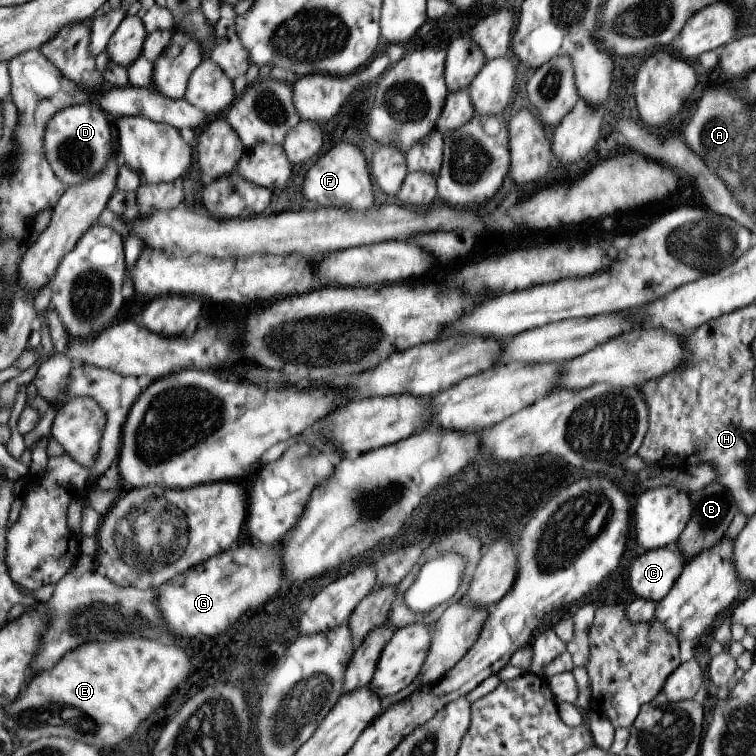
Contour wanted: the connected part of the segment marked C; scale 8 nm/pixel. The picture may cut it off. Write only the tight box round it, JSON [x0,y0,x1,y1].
[629,545,684,602]

